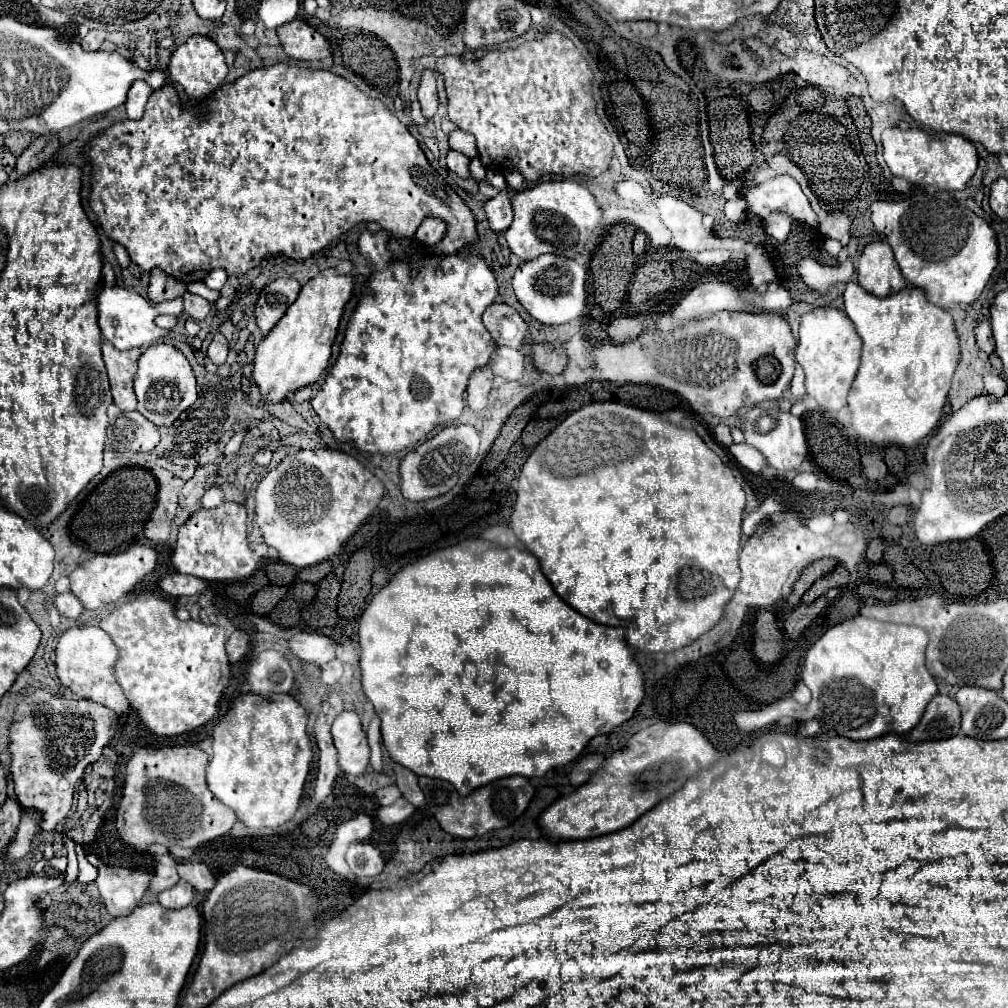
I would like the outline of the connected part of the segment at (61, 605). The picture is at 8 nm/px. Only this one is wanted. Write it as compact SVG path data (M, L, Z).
M63 592L63 594L55 596L55 606L57 606L59 614L63 614L65 618L79 618L79 614L85 610L71 592Z

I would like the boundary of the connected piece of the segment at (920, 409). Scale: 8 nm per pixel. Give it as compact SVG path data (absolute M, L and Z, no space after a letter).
M847 282L845 312L863 340L861 366L847 398L853 416L851 424L863 440L869 440L877 446L895 444L911 448L937 428L943 406L947 404L947 392L951 388L951 378L959 360L959 342L951 316L943 308L931 304L917 288L903 288L887 298L877 298L865 292L857 282Z

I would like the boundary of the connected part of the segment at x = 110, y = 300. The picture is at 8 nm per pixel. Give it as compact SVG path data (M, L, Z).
M101 286L97 296L97 310L99 310L99 328L103 338L107 338L115 348L119 350L131 350L141 346L151 346L155 340L159 340L165 330L155 326L157 314L172 314L178 316L183 311L183 298L165 301L160 304L151 304L143 296L137 296L131 290L125 290L123 286Z

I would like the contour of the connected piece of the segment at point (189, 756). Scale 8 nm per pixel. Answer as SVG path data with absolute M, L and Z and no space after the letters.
M195 746L173 748L141 748L131 756L125 770L123 798L117 808L115 826L121 840L145 854L153 844L197 848L213 838L219 838L235 824L235 814L223 802L213 798L205 782L207 752Z

